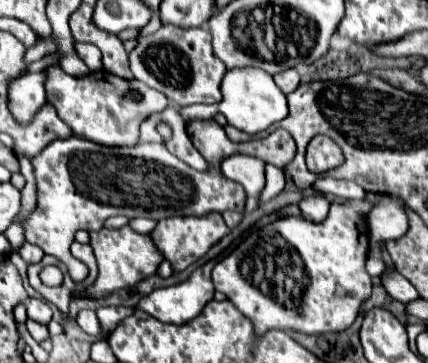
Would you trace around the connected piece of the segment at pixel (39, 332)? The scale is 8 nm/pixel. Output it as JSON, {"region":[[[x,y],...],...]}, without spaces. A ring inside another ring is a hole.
{"region":[[[28,320],[28,322],[26,322],[26,328],[28,328],[30,336],[32,336],[36,342],[42,342],[42,340],[48,338],[48,328],[46,328],[44,324],[38,324],[38,322],[34,322],[34,320]]]}

